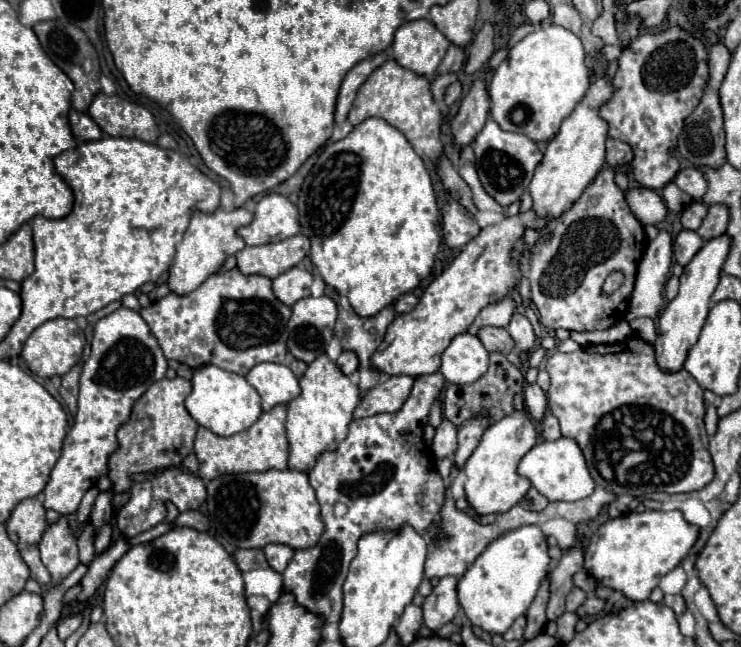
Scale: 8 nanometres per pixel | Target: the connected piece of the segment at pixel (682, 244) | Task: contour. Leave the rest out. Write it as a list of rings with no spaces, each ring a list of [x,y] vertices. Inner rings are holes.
[[[682,229],[678,233],[678,237],[674,239],[674,257],[676,257],[676,261],[684,267],[700,251],[702,245],[704,245],[704,241],[700,239],[700,235],[696,231]]]

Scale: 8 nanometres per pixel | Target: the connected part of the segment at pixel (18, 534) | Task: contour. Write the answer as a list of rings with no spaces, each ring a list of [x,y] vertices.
[[[24,499],[16,505],[10,519],[6,521],[8,537],[14,543],[40,543],[44,531],[46,531],[46,509],[38,499]]]

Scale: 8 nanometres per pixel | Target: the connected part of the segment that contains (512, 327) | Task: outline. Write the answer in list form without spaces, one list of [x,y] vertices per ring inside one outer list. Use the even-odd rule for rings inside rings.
[[[514,313],[506,331],[516,341],[516,351],[518,353],[530,353],[530,349],[536,343],[536,335],[534,335],[534,329],[532,329],[532,323],[524,315]]]

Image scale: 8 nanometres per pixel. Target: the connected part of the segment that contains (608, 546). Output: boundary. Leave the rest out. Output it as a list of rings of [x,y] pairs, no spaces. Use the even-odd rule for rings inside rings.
[[[634,511],[610,519],[598,527],[586,547],[584,569],[598,585],[616,589],[632,601],[644,601],[658,585],[660,577],[680,565],[698,539],[698,527],[692,527],[676,511]]]

